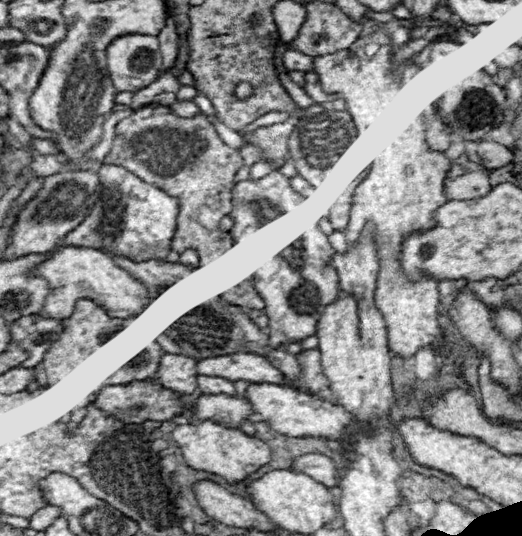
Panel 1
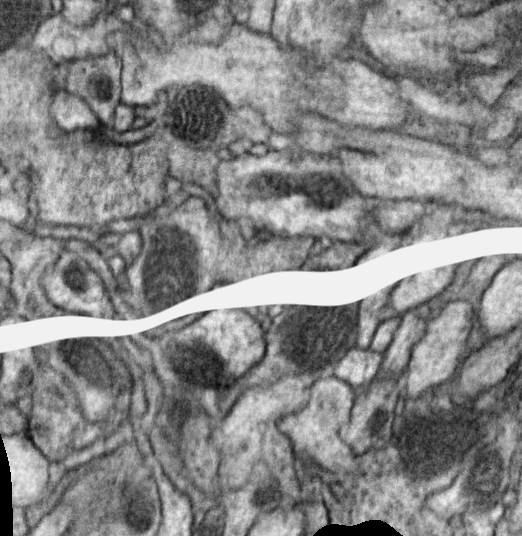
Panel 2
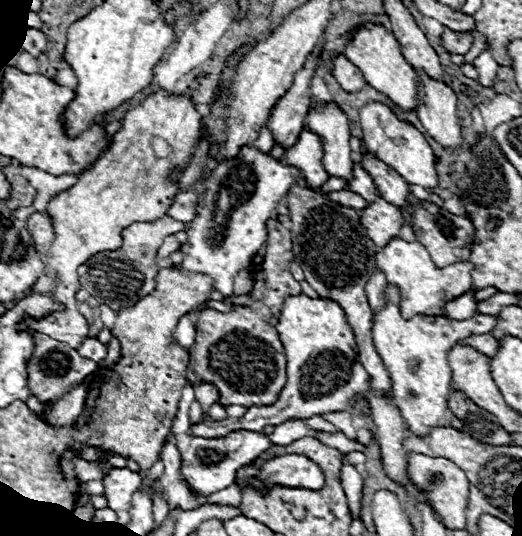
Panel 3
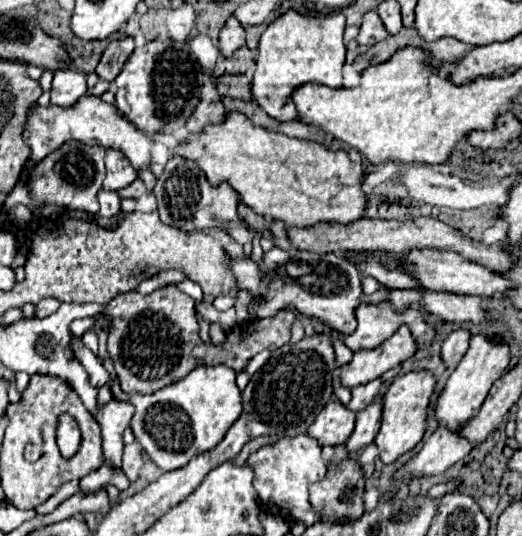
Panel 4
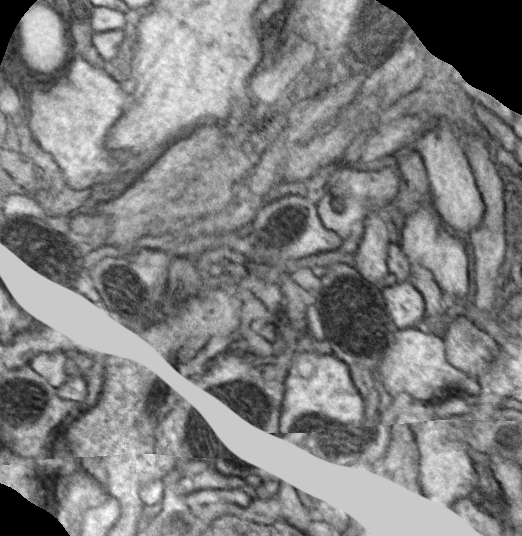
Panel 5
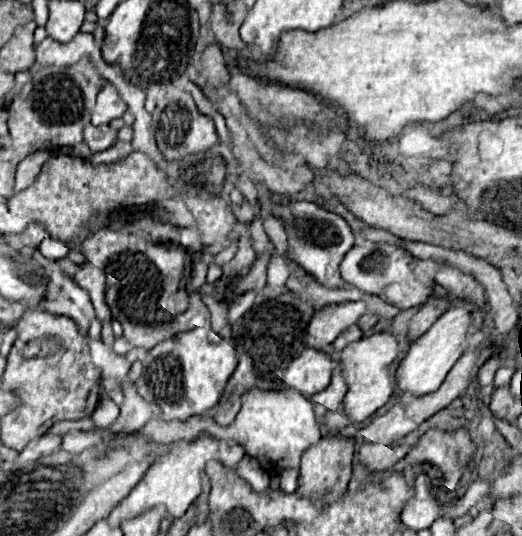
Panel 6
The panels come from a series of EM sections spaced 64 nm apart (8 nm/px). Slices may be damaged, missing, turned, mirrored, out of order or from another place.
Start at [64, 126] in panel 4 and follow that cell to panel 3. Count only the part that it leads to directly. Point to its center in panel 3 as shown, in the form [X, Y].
[4, 378]

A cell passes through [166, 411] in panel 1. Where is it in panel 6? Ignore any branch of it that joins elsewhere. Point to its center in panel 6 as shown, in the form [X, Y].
[326, 470]

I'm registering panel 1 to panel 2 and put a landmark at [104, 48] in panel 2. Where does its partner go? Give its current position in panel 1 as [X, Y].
[359, 27]

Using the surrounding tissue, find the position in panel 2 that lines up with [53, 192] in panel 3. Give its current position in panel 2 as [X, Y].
[257, 22]

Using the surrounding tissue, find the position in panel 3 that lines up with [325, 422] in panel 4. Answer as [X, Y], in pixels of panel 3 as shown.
[375, 226]

